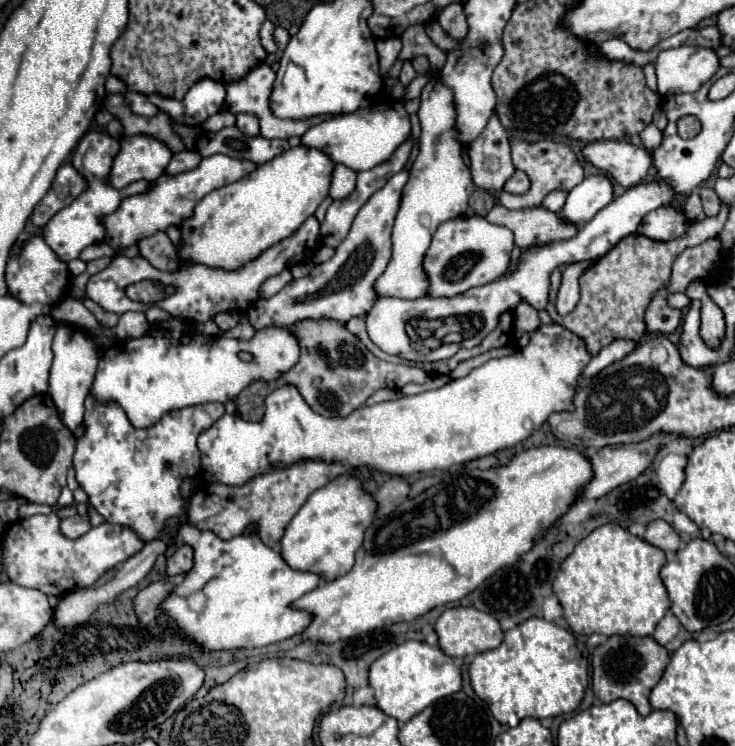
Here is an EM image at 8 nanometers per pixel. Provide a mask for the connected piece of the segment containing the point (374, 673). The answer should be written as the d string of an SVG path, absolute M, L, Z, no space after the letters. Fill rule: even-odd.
M404 641L378 657L370 665L370 687L376 695L376 705L388 715L398 721L408 721L436 699L448 697L462 687L460 669L454 665L452 657L444 655L438 647L432 647L422 641Z

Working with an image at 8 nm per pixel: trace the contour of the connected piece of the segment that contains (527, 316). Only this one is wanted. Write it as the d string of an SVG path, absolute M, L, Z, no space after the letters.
M520 301L514 309L514 333L516 337L520 337L524 331L534 331L536 327L540 325L540 319L538 319L538 313L536 309L526 303L526 301Z

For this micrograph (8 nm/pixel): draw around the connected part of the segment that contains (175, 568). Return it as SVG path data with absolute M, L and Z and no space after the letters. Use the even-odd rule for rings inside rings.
M190 545L178 547L170 557L168 557L168 575L178 575L178 573L188 573L194 565L194 549Z

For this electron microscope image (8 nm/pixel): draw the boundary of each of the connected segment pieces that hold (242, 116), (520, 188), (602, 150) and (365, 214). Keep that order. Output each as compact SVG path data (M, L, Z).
M238 113L238 115L236 115L236 127L238 127L242 133L248 133L248 135L252 135L252 137L260 135L258 117L252 115L252 113Z
M516 171L516 173L508 179L508 183L504 185L504 191L508 191L508 193L518 193L518 195L526 193L528 189L530 189L530 179L528 179L528 175L526 175L524 171Z
M594 141L582 149L586 163L608 173L622 187L638 185L652 163L650 151L626 141Z
M400 171L388 179L388 183L378 189L366 205L358 211L350 233L346 239L336 247L336 253L330 261L320 263L314 271L302 279L290 281L282 291L268 299L258 299L252 313L258 313L258 321L252 321L254 329L266 327L284 327L290 329L298 321L304 319L334 319L338 323L346 323L352 317L366 315L368 309L374 305L374 283L384 273L392 243L392 223L396 217L396 209L400 205L400 189L408 181L408 171Z

